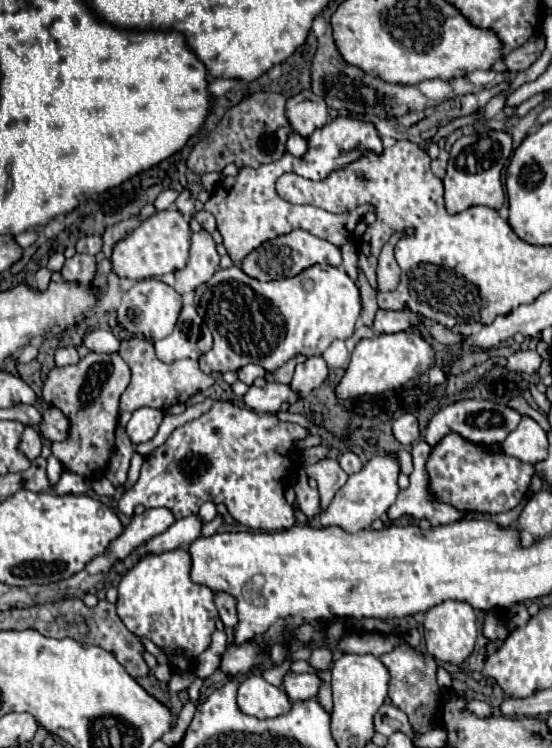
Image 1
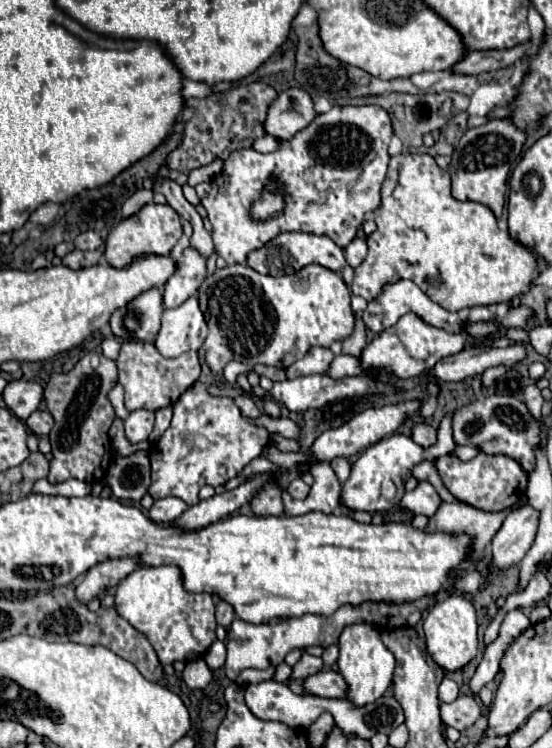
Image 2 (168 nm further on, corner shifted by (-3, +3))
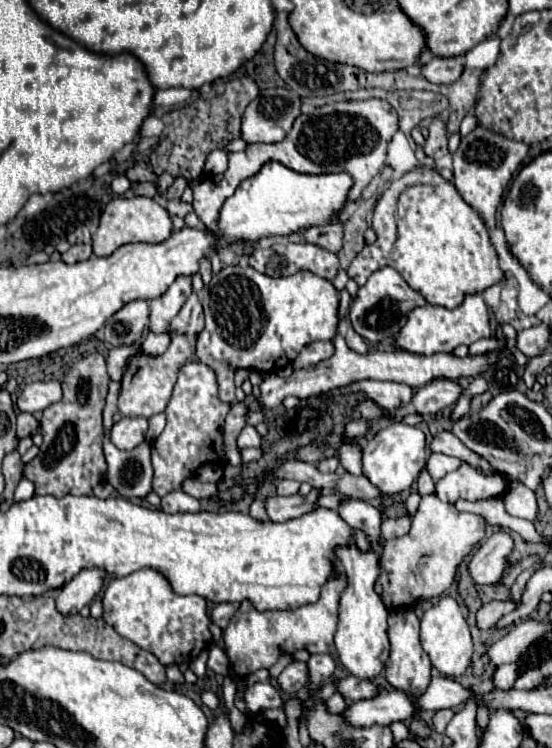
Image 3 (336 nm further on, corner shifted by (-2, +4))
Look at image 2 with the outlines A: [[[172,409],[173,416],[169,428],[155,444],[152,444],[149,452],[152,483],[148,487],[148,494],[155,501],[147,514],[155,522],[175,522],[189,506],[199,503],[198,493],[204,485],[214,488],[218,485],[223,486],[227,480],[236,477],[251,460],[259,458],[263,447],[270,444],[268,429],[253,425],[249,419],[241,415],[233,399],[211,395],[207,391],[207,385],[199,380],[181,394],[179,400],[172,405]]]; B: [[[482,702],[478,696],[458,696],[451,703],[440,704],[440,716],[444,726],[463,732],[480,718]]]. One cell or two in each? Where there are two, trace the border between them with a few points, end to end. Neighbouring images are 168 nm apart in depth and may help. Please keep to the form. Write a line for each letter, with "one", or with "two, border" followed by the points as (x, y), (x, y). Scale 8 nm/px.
A: two, border (155, 500), (164, 496), (174, 495), (190, 505)
B: one

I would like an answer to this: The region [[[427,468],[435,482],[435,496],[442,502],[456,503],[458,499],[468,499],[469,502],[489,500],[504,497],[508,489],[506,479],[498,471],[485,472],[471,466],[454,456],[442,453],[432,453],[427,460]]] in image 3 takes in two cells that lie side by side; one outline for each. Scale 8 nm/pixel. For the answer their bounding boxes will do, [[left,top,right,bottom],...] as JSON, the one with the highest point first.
[[427,453,465,483],[435,464,508,503]]

